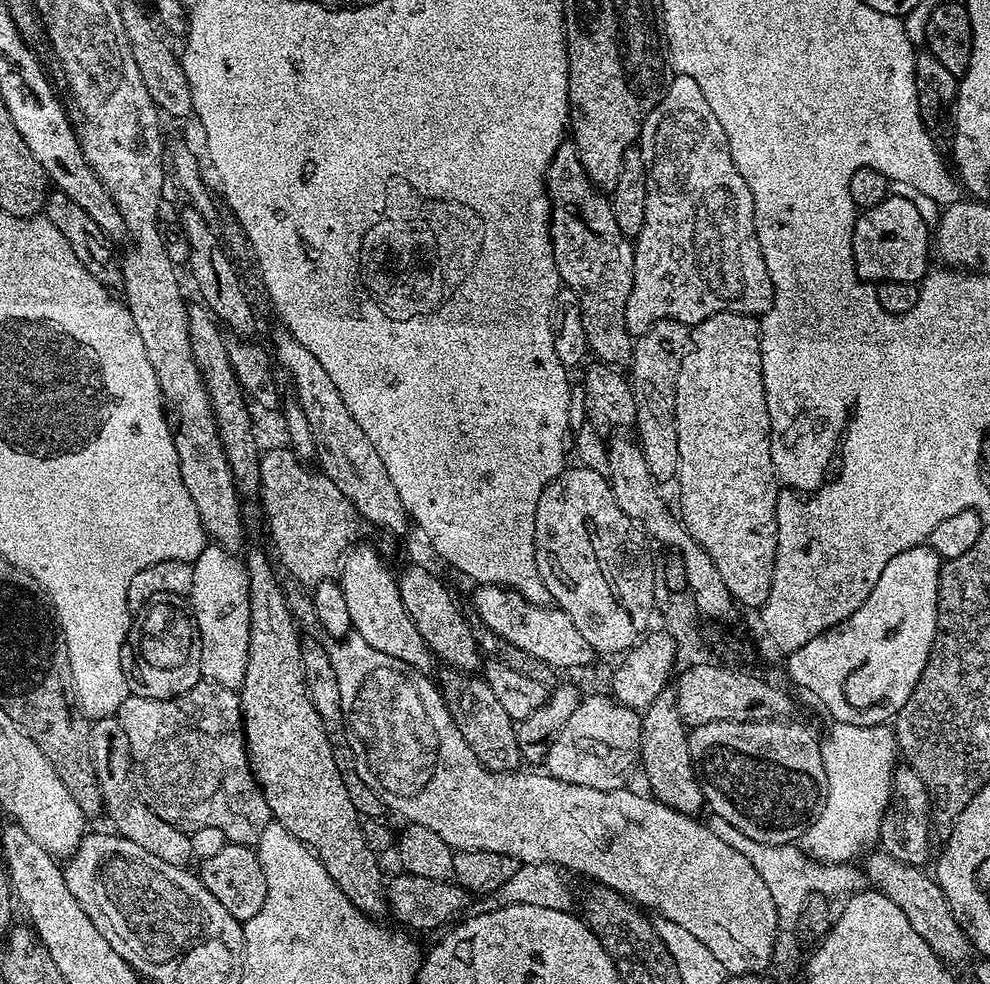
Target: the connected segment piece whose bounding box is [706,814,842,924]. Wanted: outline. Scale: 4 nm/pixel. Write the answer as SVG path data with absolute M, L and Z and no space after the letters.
M710 814L706 820L707 826L722 842L729 843L738 853L745 855L758 871L766 888L774 900L774 906L778 910L780 924L792 924L796 920L796 912L800 912L800 904L804 904L804 892L814 888L814 882L830 882L830 878L836 878L840 874L842 864L823 864L820 861L808 864L808 872L802 874L802 850L797 845L781 845L756 842L754 839L744 835L738 827L730 825L724 818Z

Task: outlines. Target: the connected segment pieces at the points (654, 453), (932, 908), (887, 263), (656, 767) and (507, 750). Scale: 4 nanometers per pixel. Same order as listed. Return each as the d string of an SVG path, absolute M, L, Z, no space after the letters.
M659 320L650 326L642 335L635 337L632 346L632 362L630 365L630 383L636 407L634 432L642 454L646 458L646 466L650 466L650 474L658 482L665 482L677 475L680 470L678 462L678 430L676 429L676 383L678 370L682 366L684 351L688 348L689 325L677 320Z
M872 850L867 853L866 859L863 861L865 864L862 864L862 871L867 883L871 886L873 884L876 887L873 889L879 895L886 898L892 896L894 906L898 906L898 910L902 914L906 914L908 927L922 937L922 942L926 946L930 946L930 950L940 961L952 965L958 963L959 960L966 959L970 954L973 955L973 946L960 923L954 918L954 914L950 910L950 902L946 902L946 894L942 894L940 883L929 873L927 876L923 867L915 864L903 864L898 862L898 858L890 860L889 857L890 854L883 850Z
M889 194L885 200L878 202L873 208L865 208L857 215L852 235L852 253L856 259L856 272L861 280L865 282L894 280L919 285L930 271L928 252L930 256L930 225L922 218L915 199L907 200L904 196Z
M664 688L650 707L643 709L640 721L640 762L644 776L648 779L647 791L666 806L687 816L696 816L699 808L705 807L700 779L690 758L688 745L689 729L676 708L676 689Z
M445 667L438 679L442 689L444 705L452 715L452 721L458 726L462 738L466 738L466 746L474 750L478 762L491 772L515 772L522 761L518 750L516 724L506 714L504 707L498 702L494 690L479 675L457 672L455 668Z

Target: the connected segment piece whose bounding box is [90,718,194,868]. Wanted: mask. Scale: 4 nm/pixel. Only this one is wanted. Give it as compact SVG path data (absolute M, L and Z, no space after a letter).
M105 718L95 721L90 728L90 746L94 770L98 774L98 786L104 799L104 812L112 819L111 827L116 835L142 846L142 850L154 854L154 858L170 862L170 866L182 868L191 865L194 860L191 835L185 829L158 818L158 814L154 814L154 810L150 810L150 806L146 806L146 802L140 797L134 783L130 740L126 738L119 719Z

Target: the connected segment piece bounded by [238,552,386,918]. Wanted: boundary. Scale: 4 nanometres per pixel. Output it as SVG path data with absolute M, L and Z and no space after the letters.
M264 552L250 553L249 556L246 556L246 567L248 569L248 593L250 594L250 650L248 651L248 661L246 662L246 678L242 682L240 689L238 689L238 695L240 698L240 712L244 715L244 745L248 751L248 765L252 771L252 776L256 779L256 785L260 787L262 794L266 798L266 806L270 806L273 821L281 824L286 830L290 830L290 834L294 834L294 838L298 838L319 858L322 866L326 866L326 872L330 874L330 878L334 878L334 882L340 887L342 894L346 894L346 898L350 898L354 902L354 906L358 906L358 910L362 910L365 916L369 918L380 918L380 915L383 914L384 916L386 912L386 884L383 879L380 881L380 868L376 865L376 860L378 860L377 853L372 852L366 844L362 834L362 826L360 825L361 814L354 806L354 802L350 802L350 794L346 790L344 774L336 765L334 742L328 737L322 718L318 718L318 710L314 710L314 702L308 693L308 687L304 681L304 671L302 670L302 650L300 649L302 633L296 629L297 619L294 617L290 604L288 608L288 600L284 597L283 590L280 589L279 578L272 573L272 564L268 561L267 554Z

